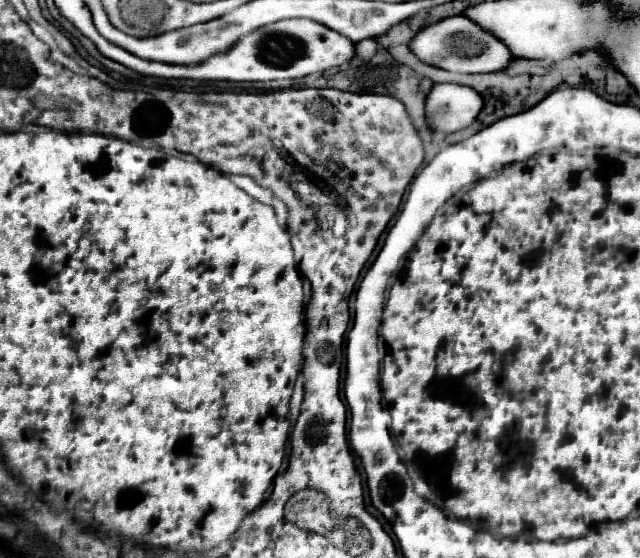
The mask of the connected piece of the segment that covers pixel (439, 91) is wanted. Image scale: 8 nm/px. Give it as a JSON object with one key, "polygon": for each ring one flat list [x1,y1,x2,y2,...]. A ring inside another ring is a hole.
{"polygon":[[433,85,425,99,429,129,449,135,469,127,483,107,481,95,465,85]]}

